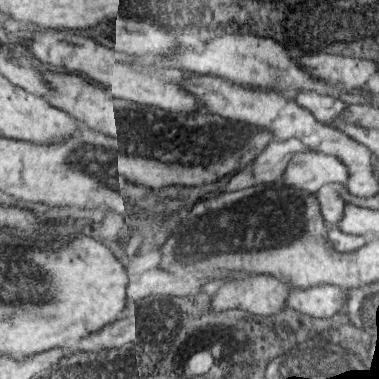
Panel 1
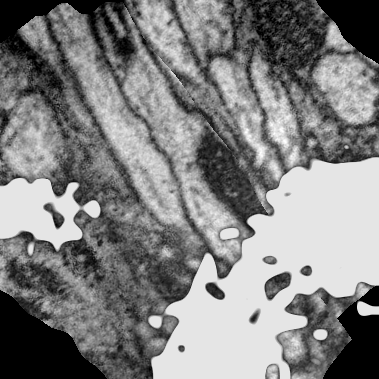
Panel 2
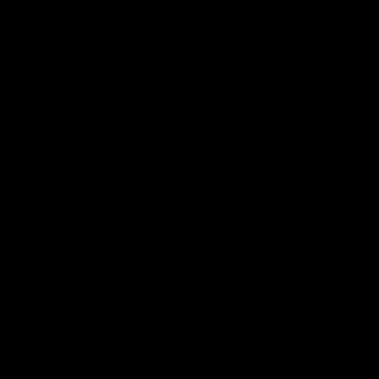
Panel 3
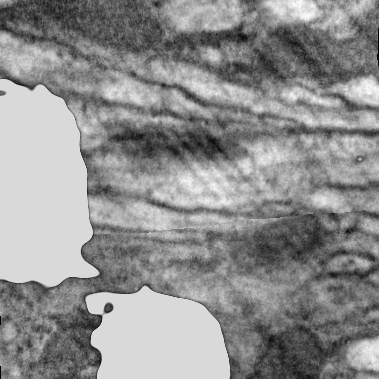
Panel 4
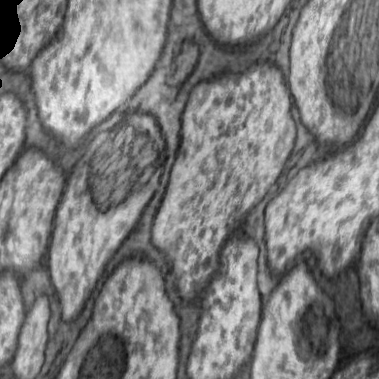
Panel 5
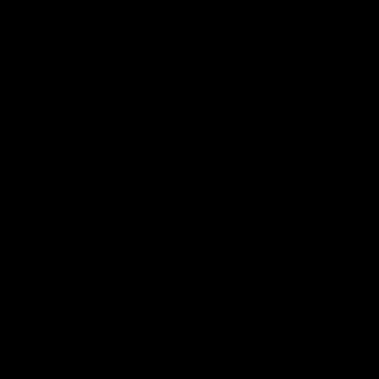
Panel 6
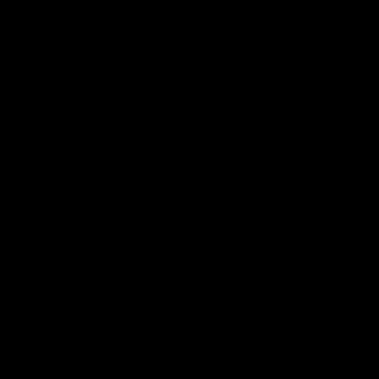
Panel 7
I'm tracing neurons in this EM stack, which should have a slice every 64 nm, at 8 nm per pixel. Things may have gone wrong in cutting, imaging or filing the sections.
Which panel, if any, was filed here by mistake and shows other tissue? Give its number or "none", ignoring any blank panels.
5

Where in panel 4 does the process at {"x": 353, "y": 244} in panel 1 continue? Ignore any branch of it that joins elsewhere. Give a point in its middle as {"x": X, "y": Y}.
{"x": 345, "y": 264}

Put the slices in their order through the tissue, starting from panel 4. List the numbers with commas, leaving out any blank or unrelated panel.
4, 2, 1

